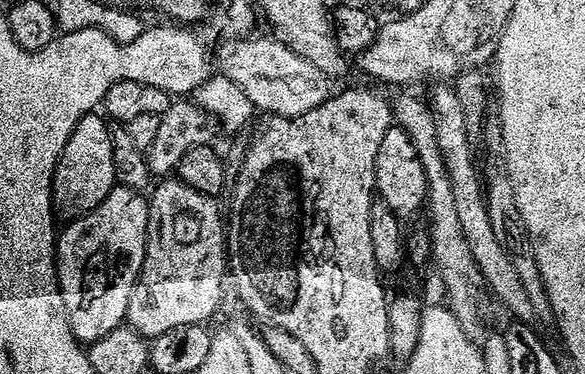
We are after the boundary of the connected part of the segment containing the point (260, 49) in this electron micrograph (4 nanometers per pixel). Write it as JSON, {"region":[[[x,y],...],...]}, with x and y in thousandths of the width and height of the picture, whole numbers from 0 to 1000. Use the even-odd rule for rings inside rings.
{"region":[[[455,96],[443,99],[438,110],[410,107],[415,112],[383,158],[381,184],[378,184],[379,203],[405,222],[405,233],[412,233],[412,243],[419,243],[419,254],[426,254],[426,265],[436,278],[436,289],[444,305],[463,302],[456,307],[470,313],[513,313],[556,278],[559,262],[569,249],[568,219],[559,203],[549,190],[542,190],[542,179],[535,179],[535,168],[528,168],[528,158],[515,158],[515,147],[501,147],[501,136],[494,136],[494,126],[487,126],[487,115],[470,107],[468,96]]]}

